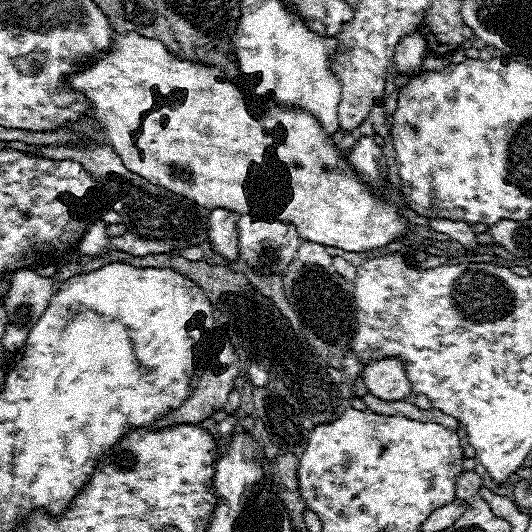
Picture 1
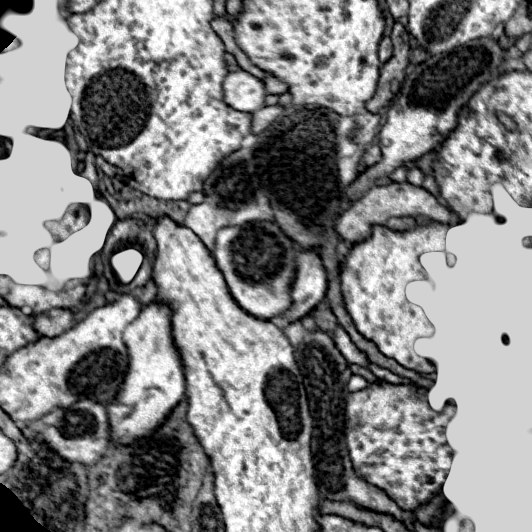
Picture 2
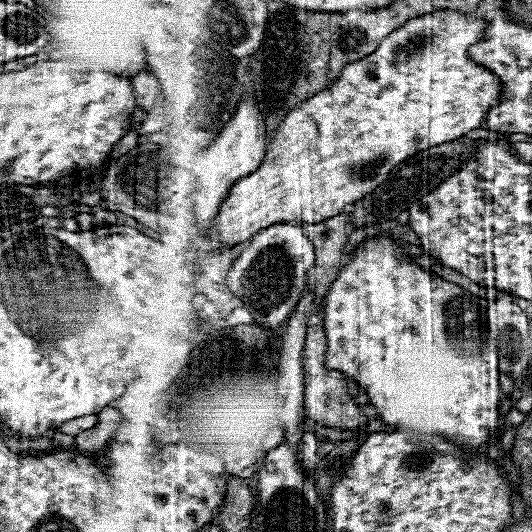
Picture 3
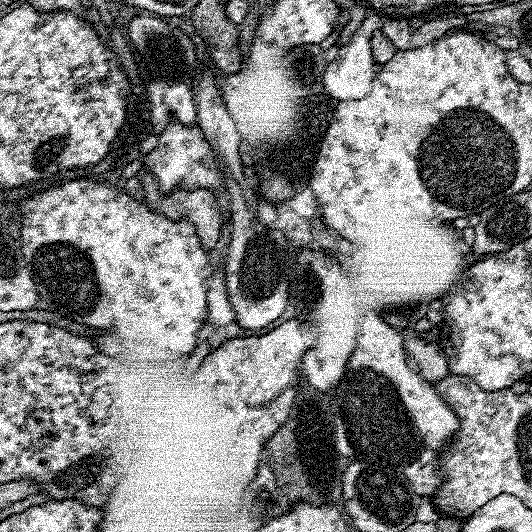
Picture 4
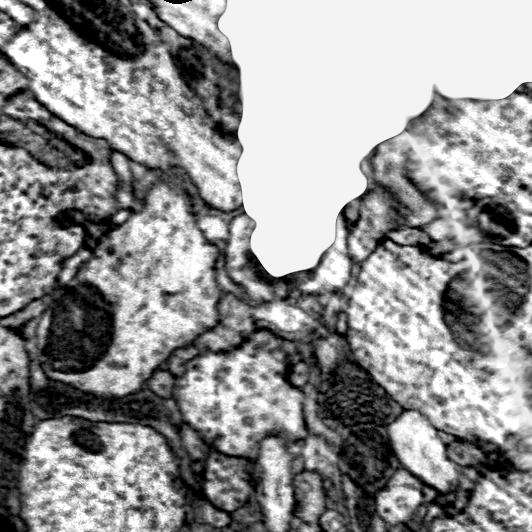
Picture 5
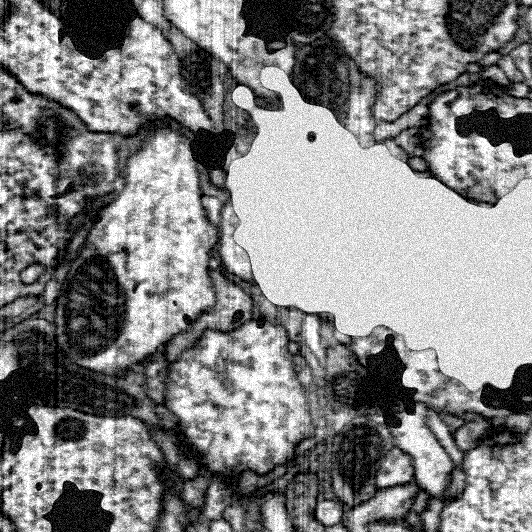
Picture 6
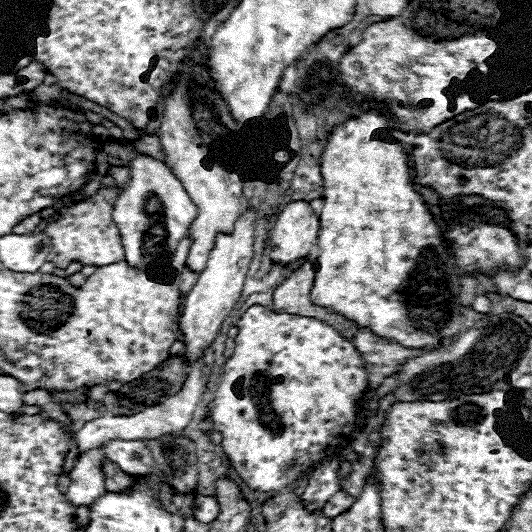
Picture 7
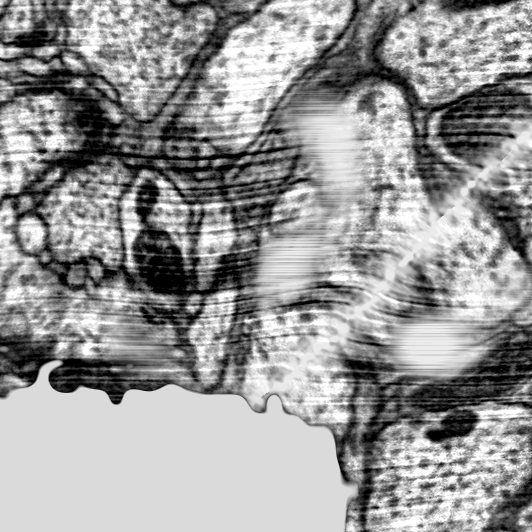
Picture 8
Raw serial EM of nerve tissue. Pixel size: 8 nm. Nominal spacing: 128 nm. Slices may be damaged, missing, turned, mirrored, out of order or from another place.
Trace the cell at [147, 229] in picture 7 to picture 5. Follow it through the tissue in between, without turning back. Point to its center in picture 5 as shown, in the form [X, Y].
[389, 168]

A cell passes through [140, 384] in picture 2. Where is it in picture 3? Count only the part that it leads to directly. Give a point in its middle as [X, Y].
[240, 149]

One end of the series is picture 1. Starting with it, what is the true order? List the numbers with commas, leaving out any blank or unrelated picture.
1, 2, 3, 4, 5, 6, 7, 8

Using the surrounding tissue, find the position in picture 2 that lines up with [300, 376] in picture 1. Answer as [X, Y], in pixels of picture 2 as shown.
[305, 149]

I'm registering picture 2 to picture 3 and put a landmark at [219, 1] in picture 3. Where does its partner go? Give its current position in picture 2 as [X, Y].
[59, 445]

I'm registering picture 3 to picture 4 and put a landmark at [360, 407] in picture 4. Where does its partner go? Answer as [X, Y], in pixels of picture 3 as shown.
[222, 108]

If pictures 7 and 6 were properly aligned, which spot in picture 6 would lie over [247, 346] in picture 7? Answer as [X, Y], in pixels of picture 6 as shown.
[278, 353]

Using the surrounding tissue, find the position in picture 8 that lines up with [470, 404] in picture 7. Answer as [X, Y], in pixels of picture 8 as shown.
[451, 420]

